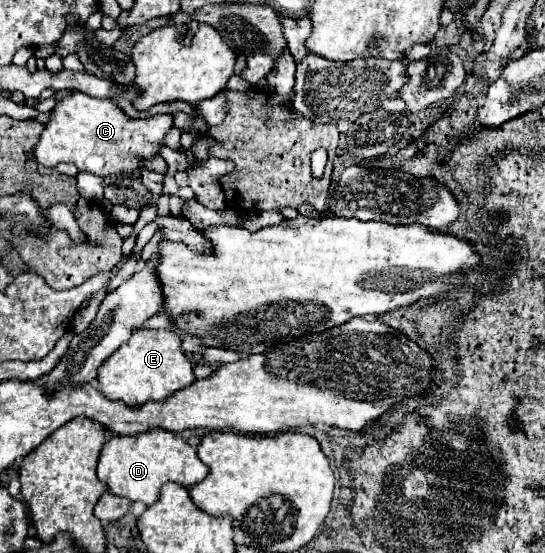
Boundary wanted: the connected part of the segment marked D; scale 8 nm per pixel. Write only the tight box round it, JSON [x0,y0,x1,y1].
[98,428,208,506]

